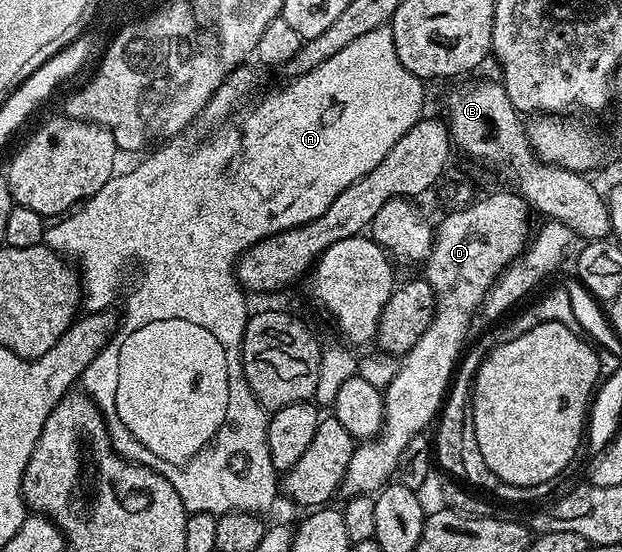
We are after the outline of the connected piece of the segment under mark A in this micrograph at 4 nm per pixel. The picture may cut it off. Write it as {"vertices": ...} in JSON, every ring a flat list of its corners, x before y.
{"vertices":[[389,26,377,27,370,33,364,33,364,37,356,37,356,41,344,45,340,53,328,57,324,65,296,76,285,84,287,87,264,96,251,111,243,113,239,123,229,123,230,110,233,109,234,102,244,98,254,83,254,75,248,68,246,65,235,67,226,76,226,82,220,84,212,98,207,101,200,116,203,129,210,131,206,139,197,143,194,139,186,139,187,137,171,138,166,141,170,143,164,144,159,151,152,152,143,163,136,164,131,171,126,171,123,175,122,172,115,173,104,185,104,189,97,191,91,199,85,200,81,206,71,210,65,217,51,222,44,236,45,246,51,247,63,257,69,257,76,264,80,272,82,297,87,312,113,308,115,306,113,303,117,299,130,295,126,299,126,316,124,314,121,316,114,336,107,341,105,349,94,358,92,365,88,365,80,380,81,390,94,400,94,404,101,409,106,419,106,428,110,440,114,442,114,450,131,461,143,463,144,466,153,467,155,471,160,472,172,485,172,489,180,493,180,501,187,512,205,513,215,517,227,515,230,511,263,513,262,511,268,510,273,505,274,498,280,495,279,472,275,471,269,455,260,453,260,431,259,428,258,431,254,428,258,423,260,408,242,372,242,338,248,318,248,310,246,311,248,295,236,274,240,256,261,239,267,239,270,235,279,235,281,231,293,227,303,227,304,224,325,213,328,205,332,205,332,201,336,201,336,197,344,193,348,185,352,185,360,177,376,169,376,165,380,165,380,161,388,157,388,149,392,149,392,145,396,145,396,141,400,141,400,137,404,137,404,133,408,133,408,129,412,129,412,125,416,125,418,120,423,118,422,102,426,99,425,93,422,92,423,80,408,73,408,69,400,65,400,57,396,57,394,35,390,32]]}

